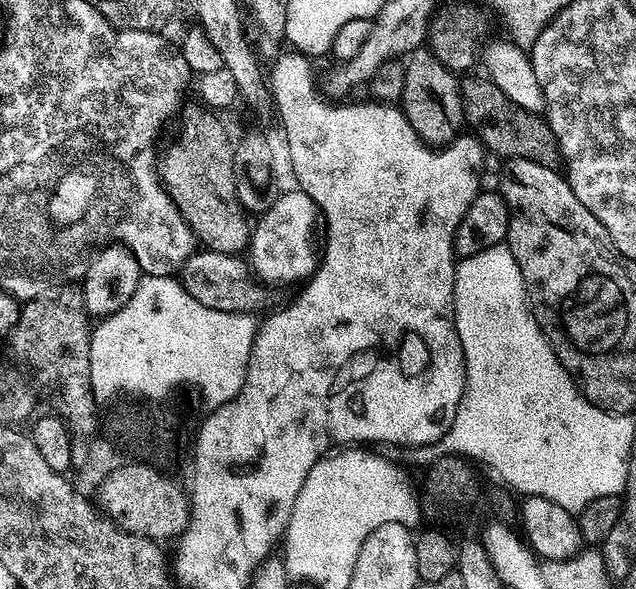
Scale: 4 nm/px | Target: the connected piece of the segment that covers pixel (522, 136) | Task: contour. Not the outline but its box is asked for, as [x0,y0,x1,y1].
[463,76,561,168]

